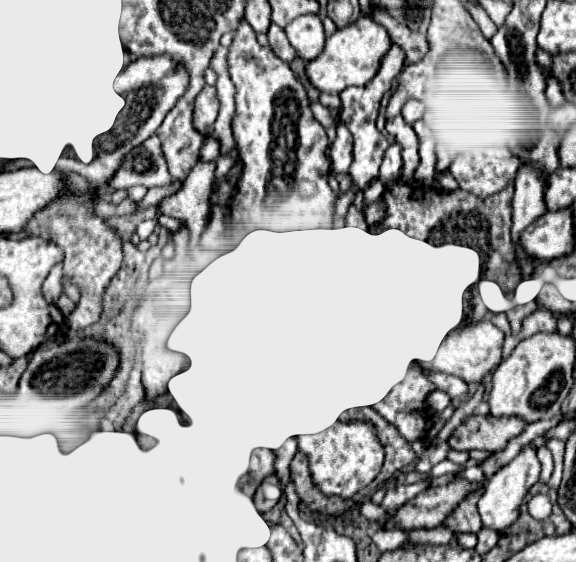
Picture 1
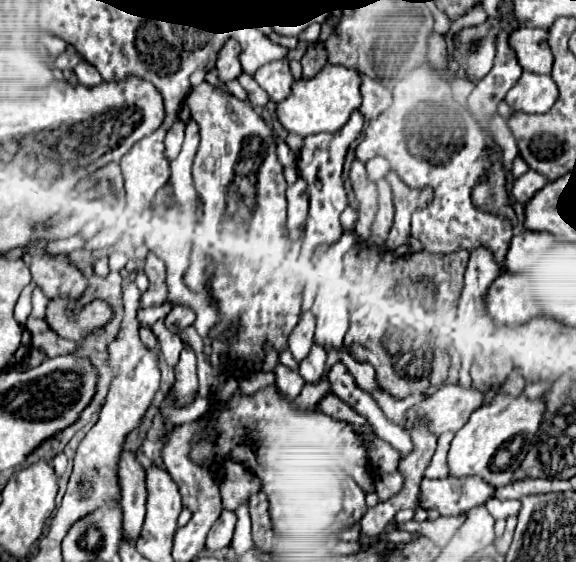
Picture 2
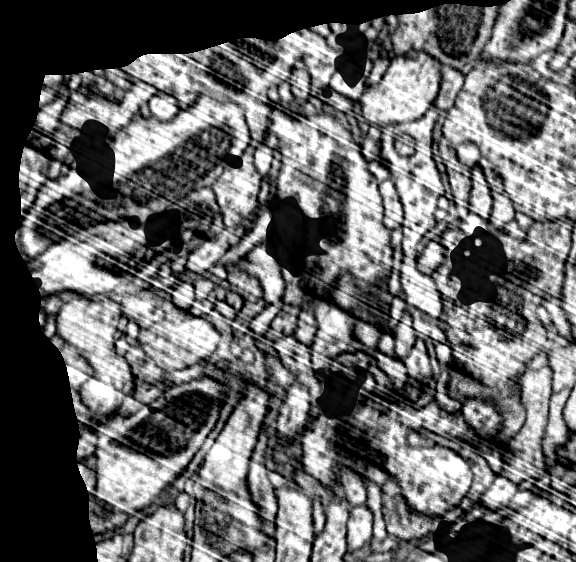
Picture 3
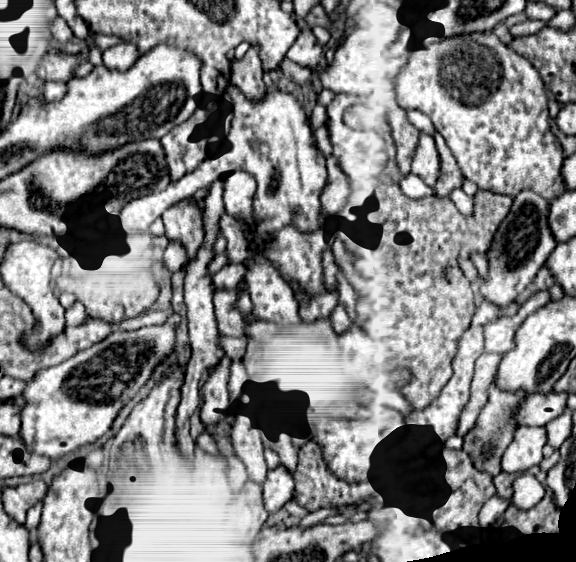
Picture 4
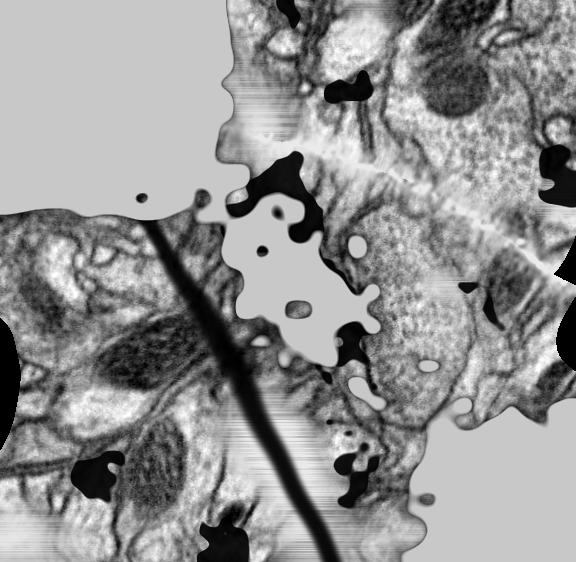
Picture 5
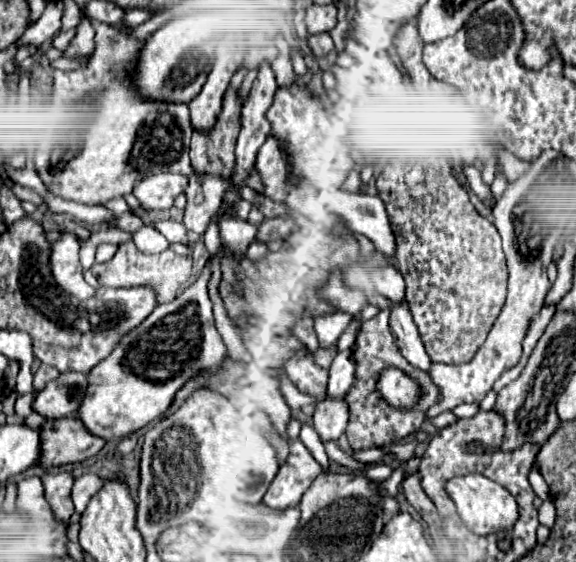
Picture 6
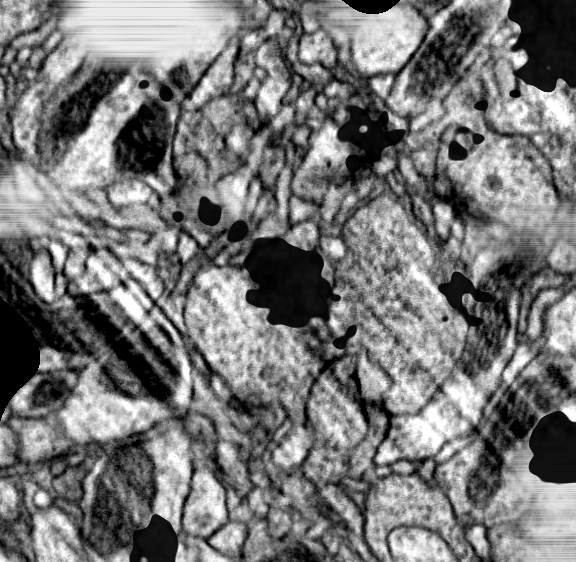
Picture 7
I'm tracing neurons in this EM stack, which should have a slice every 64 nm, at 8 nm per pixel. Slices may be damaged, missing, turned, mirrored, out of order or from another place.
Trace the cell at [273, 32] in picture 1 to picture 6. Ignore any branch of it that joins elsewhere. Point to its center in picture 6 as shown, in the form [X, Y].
[321, 45]

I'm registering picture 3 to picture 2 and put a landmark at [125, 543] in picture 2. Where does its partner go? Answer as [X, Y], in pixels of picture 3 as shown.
[264, 560]

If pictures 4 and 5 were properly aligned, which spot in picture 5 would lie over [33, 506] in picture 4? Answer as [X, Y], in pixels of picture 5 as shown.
[58, 491]

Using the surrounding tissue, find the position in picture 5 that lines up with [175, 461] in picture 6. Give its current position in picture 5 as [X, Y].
[159, 467]

